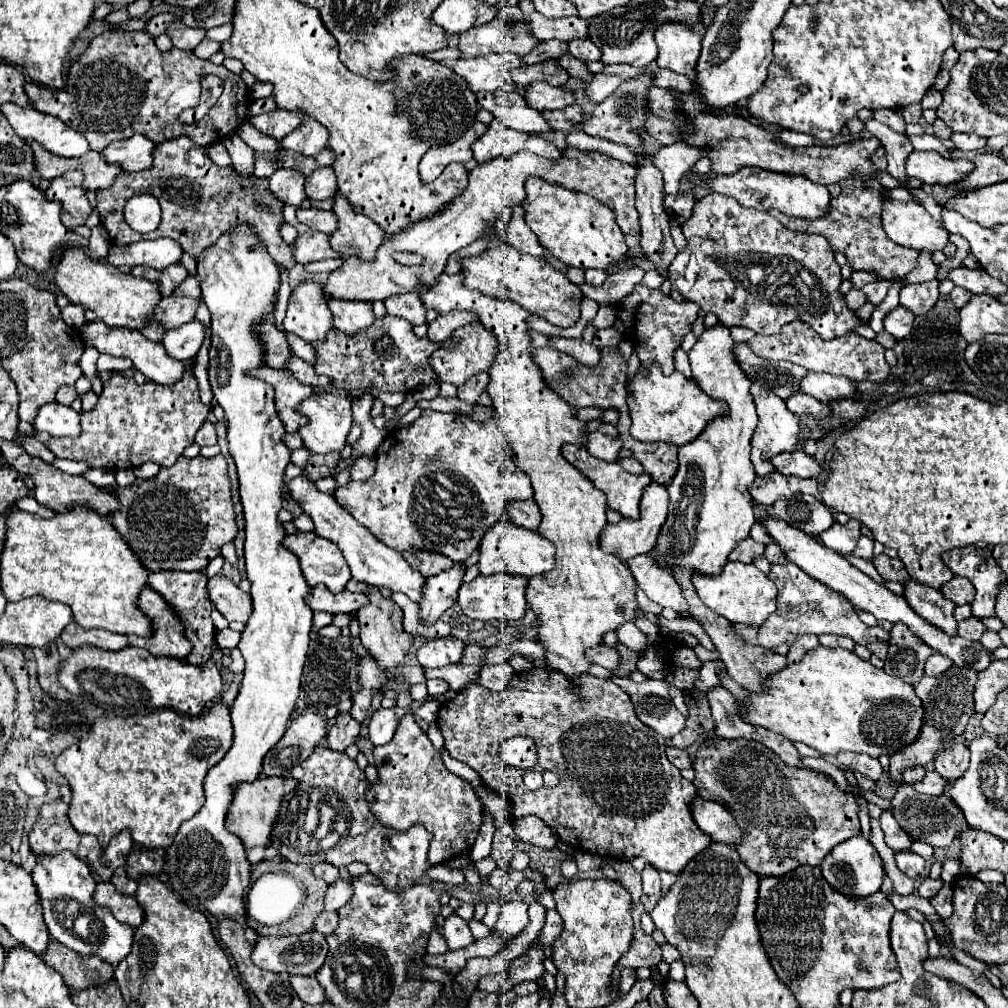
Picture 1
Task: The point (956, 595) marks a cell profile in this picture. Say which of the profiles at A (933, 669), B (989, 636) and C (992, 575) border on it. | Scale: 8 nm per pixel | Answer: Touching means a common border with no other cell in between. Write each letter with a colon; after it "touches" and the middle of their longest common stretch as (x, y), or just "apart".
A: apart
B: apart
C: touches (970, 584)

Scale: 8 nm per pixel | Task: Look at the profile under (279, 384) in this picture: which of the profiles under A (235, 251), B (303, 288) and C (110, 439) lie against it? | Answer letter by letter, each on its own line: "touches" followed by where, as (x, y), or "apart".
A: touches (273, 394)
B: apart
C: apart

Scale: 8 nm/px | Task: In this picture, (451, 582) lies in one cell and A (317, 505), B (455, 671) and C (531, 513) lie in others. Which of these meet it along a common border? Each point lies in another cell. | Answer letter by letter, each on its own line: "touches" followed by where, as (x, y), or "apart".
A: touches (423, 591)
B: apart
C: apart

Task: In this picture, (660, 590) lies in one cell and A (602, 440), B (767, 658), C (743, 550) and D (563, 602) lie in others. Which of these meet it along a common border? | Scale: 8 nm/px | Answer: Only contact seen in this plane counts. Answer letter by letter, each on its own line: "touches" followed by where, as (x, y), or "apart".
A: apart
B: touches (678, 587)
C: apart
D: touches (631, 574)

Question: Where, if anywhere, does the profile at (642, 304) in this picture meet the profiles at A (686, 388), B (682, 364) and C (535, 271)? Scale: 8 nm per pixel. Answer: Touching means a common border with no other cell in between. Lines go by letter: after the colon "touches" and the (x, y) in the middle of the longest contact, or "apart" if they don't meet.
A: touches (660, 368)
B: touches (673, 357)
C: apart

